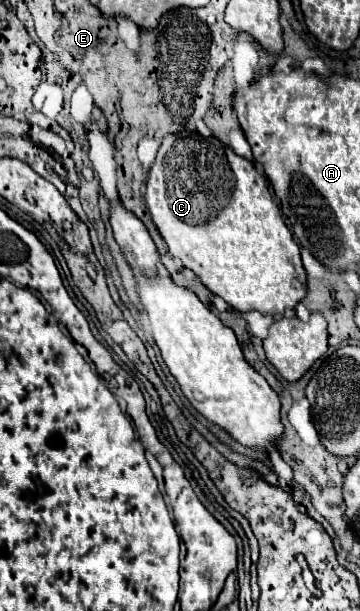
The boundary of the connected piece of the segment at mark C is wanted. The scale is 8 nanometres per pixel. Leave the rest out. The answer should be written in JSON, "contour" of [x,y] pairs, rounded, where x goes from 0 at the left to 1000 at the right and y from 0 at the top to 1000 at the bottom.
{"contour":[[[528,219],[528,223],[461,223],[450,229],[450,239],[439,245],[439,255],[411,282],[411,295],[406,295],[406,337],[417,344],[417,354],[422,354],[422,363],[433,367],[444,386],[461,393],[467,399],[467,409],[483,422],[500,422],[511,439],[528,439],[556,458],[561,465],[594,478],[600,484],[622,488],[633,501],[644,501],[650,507],[667,507],[667,511],[694,511],[694,507],[717,507],[728,514],[789,514],[794,507],[817,507],[817,501],[850,484],[850,445],[839,439],[839,426],[833,426],[833,406],[828,399],[817,396],[806,376],[794,373],[783,354],[778,354],[778,344],[772,344],[772,334],[756,327],[756,318],[744,311],[744,298],[739,291],[711,278],[706,265],[661,255],[644,242],[622,239],[606,226],[567,226],[556,219]]]}

